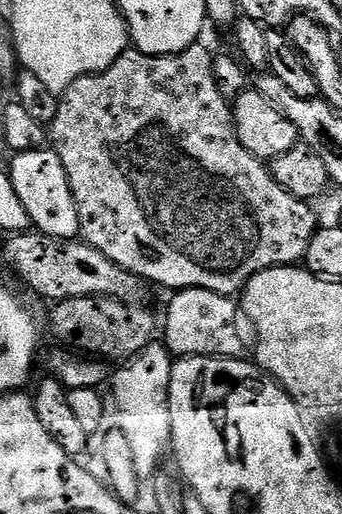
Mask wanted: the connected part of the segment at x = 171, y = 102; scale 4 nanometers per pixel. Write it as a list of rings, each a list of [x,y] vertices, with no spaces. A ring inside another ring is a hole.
[[[196,42],[188,49],[184,49],[175,55],[146,55],[140,50],[128,49],[123,55],[116,57],[116,61],[107,71],[98,71],[95,75],[85,75],[76,81],[72,81],[72,85],[68,85],[68,89],[62,92],[58,100],[59,108],[56,110],[56,117],[48,123],[48,143],[60,157],[60,161],[64,161],[64,173],[68,173],[68,185],[72,185],[72,197],[76,197],[76,213],[80,213],[80,235],[85,242],[91,243],[96,249],[100,249],[100,253],[104,253],[104,257],[108,257],[108,261],[120,265],[125,271],[131,271],[133,275],[137,275],[139,279],[147,284],[159,283],[160,286],[170,287],[169,289],[174,291],[183,291],[189,287],[195,287],[196,289],[208,289],[212,293],[234,297],[241,292],[253,275],[260,273],[264,269],[301,264],[306,258],[308,245],[320,226],[320,220],[314,216],[314,211],[310,208],[313,206],[307,200],[298,199],[292,193],[288,193],[288,189],[284,189],[284,185],[280,185],[274,180],[269,166],[263,160],[257,159],[252,153],[248,153],[248,149],[244,149],[244,145],[240,145],[240,137],[234,128],[234,113],[231,104],[220,93],[220,89],[216,89],[214,55],[208,48],[202,46],[201,42]]]

